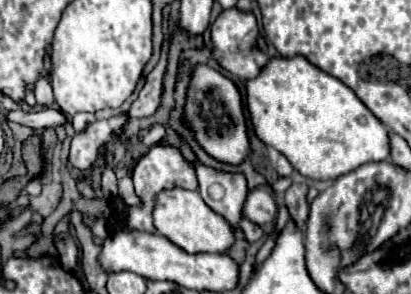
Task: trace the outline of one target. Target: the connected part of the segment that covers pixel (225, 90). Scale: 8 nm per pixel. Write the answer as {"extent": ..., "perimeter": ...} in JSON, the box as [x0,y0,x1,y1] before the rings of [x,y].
{"extent":[185,66,249,164],"perimeter":[[[197,66],[193,72],[193,80],[187,90],[185,118],[195,130],[197,142],[205,148],[213,158],[229,164],[239,164],[245,160],[249,152],[249,136],[245,126],[245,114],[241,108],[241,94],[237,86],[225,78],[221,72],[211,66]]]}

